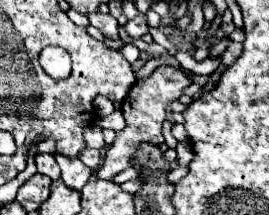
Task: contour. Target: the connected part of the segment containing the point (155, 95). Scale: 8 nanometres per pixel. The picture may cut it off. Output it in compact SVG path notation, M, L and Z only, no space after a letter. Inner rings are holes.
M159 66L149 78L145 80L137 80L131 88L131 92L127 94L127 98L123 100L123 106L121 106L121 112L125 116L125 130L117 132L117 138L115 142L107 148L105 152L105 160L103 160L103 166L95 172L97 178L103 178L103 180L111 180L113 176L117 176L121 170L129 168L133 158L135 158L135 150L139 148L139 144L143 142L151 142L151 144L161 144L165 138L163 138L163 122L165 122L165 110L167 106L177 100L183 92L183 86L189 86L191 80L177 68L173 66Z

